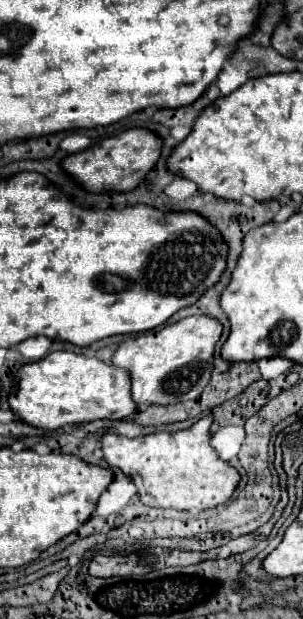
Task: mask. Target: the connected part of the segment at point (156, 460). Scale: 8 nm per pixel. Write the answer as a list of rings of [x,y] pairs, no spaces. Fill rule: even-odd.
[[[203,416],[187,430],[153,432],[139,438],[123,438],[113,432],[103,434],[101,450],[109,466],[117,466],[131,476],[139,490],[139,498],[151,508],[175,510],[209,510],[229,500],[239,484],[239,472],[217,458],[209,442],[213,418]]]

